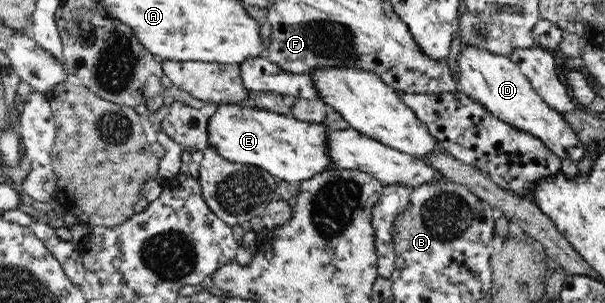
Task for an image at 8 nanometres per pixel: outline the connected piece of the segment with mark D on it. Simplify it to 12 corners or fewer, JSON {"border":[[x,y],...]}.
{"border":[[460,49],[458,91],[577,164],[583,142],[507,56]]}

